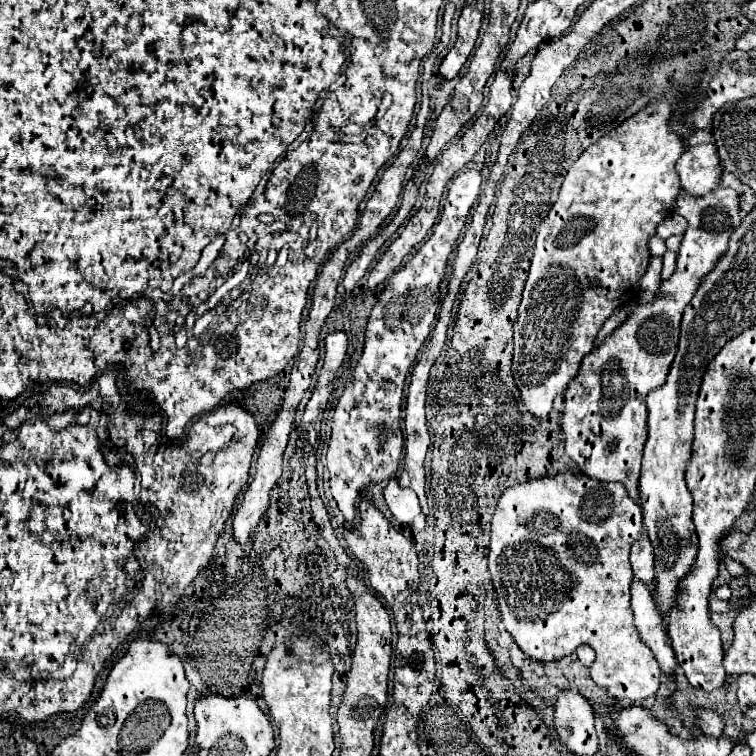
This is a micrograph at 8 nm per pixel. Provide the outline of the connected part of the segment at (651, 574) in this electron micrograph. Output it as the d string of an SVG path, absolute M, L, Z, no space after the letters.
M643 534L633 546L631 546L631 566L635 576L645 582L651 590L655 590L655 562L653 562L653 546Z

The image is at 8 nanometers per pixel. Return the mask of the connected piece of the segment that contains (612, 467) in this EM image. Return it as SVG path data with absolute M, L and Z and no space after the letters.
M719 186L705 196L691 196L685 190L681 190L675 204L675 212L681 214L689 222L689 226L677 254L677 268L673 276L661 284L661 294L651 304L639 304L613 334L609 334L595 350L591 350L591 354L583 358L577 378L569 384L565 392L565 412L561 416L561 430L565 432L567 456L575 460L581 472L591 478L603 482L621 482L633 500L637 500L637 480L641 470L643 446L647 440L645 398L651 390L657 390L667 380L669 366L677 354L681 314L695 296L701 278L705 278L705 274L715 268L715 262L727 252L729 238L741 222L739 204L741 204L741 192L727 186Z

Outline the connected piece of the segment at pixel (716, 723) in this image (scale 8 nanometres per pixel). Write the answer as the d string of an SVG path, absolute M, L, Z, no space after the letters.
M701 710L697 714L697 726L703 730L703 734L707 736L721 736L723 734L723 718L715 712L709 712L709 710Z

